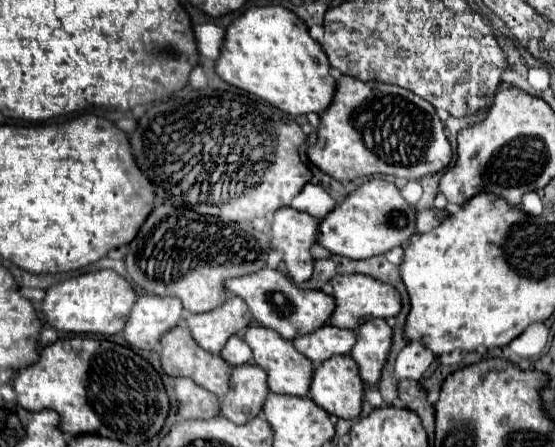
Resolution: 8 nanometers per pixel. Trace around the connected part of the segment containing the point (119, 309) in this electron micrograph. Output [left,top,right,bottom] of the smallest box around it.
[43,269,137,335]

